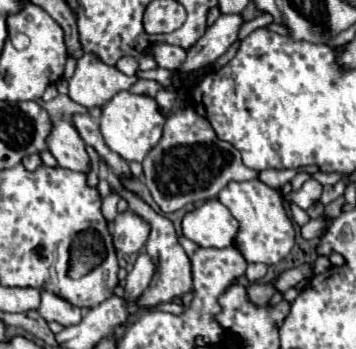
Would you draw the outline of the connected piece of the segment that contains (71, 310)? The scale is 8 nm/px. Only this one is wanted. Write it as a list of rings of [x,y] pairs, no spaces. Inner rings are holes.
[[[42,291],[42,295],[40,295],[38,313],[46,321],[58,321],[64,327],[76,325],[82,319],[82,309],[80,307],[76,307],[76,305],[68,303],[66,299],[62,299],[54,293],[48,293],[48,291]]]

